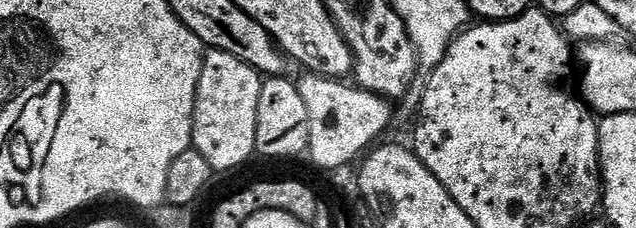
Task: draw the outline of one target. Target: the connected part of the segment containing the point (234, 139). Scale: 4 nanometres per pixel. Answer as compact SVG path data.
M206 50L203 69L199 73L199 85L195 93L195 109L193 110L193 147L212 165L214 172L233 171L241 167L249 158L254 158L257 150L255 137L255 117L259 117L259 93L263 76L247 61L239 61L232 53Z

